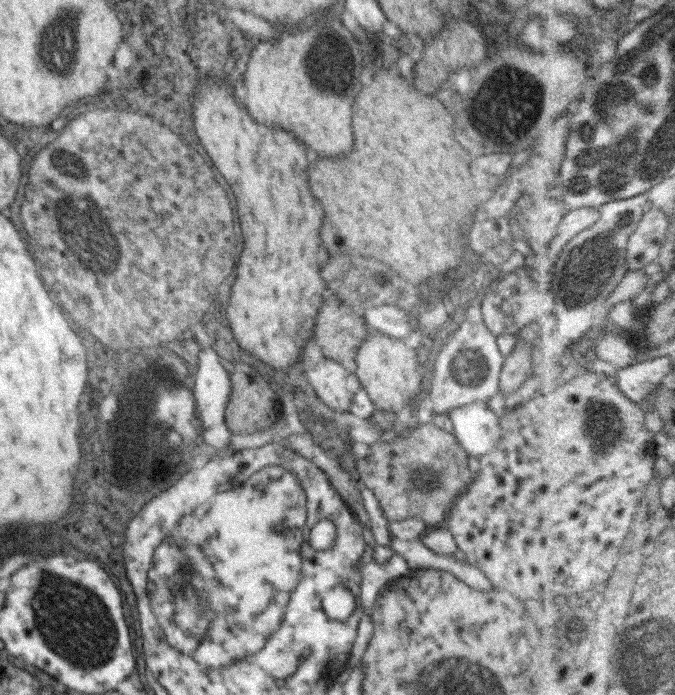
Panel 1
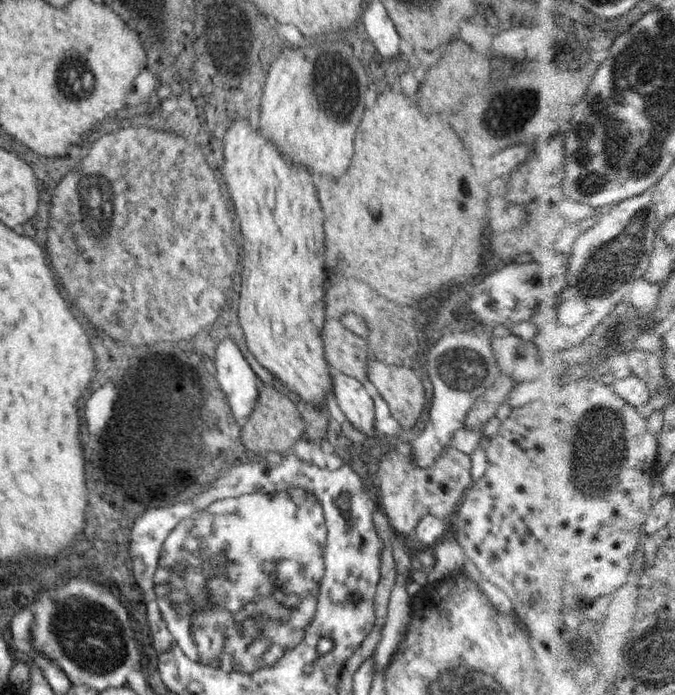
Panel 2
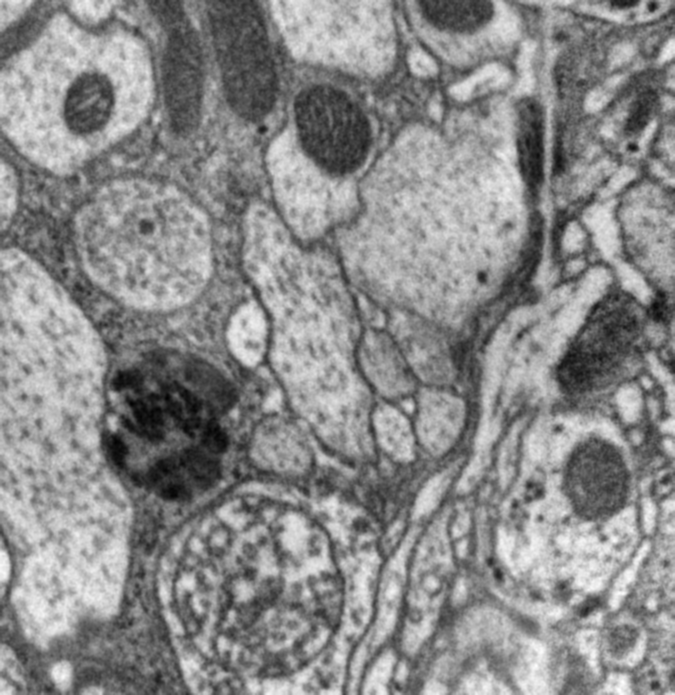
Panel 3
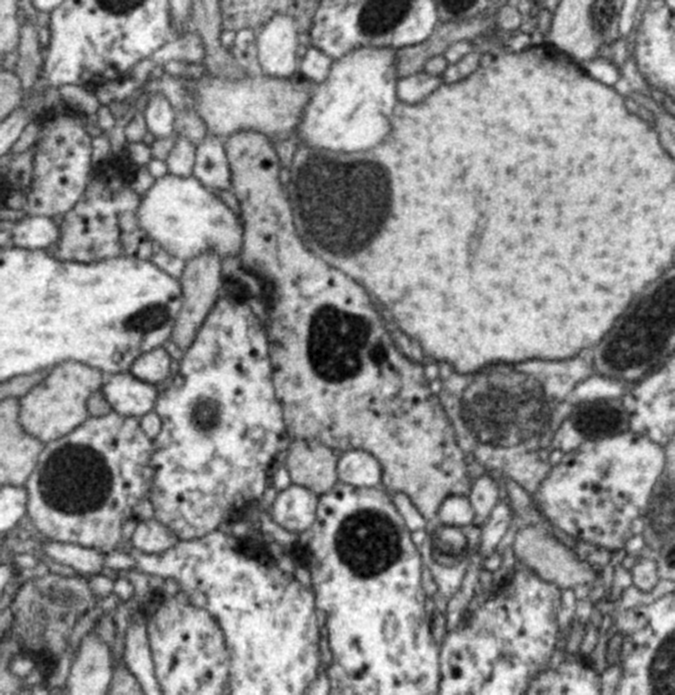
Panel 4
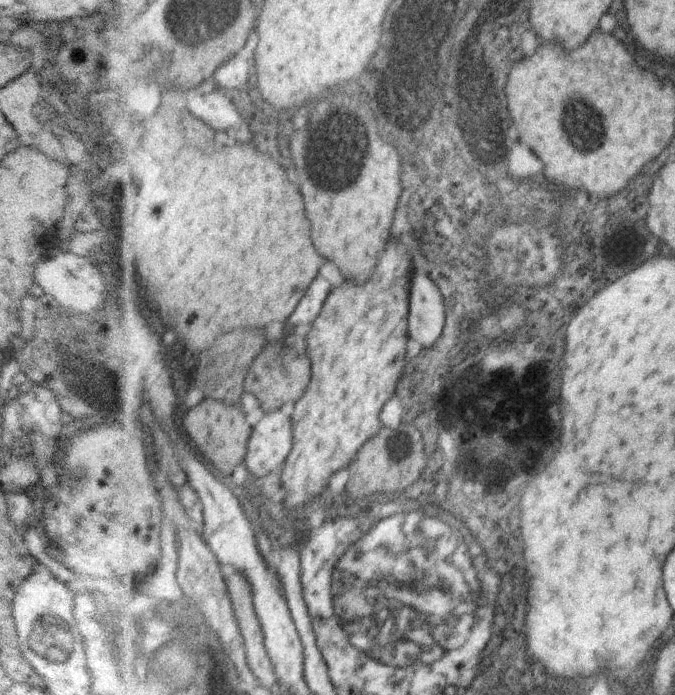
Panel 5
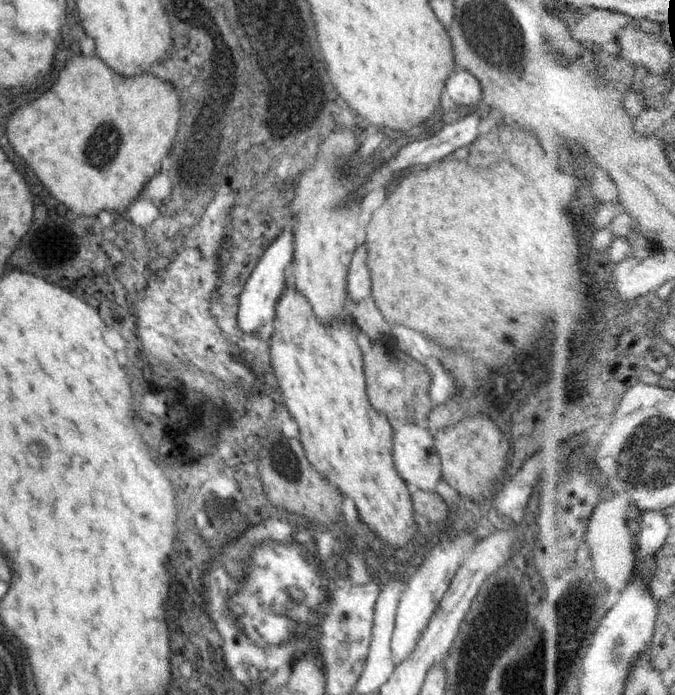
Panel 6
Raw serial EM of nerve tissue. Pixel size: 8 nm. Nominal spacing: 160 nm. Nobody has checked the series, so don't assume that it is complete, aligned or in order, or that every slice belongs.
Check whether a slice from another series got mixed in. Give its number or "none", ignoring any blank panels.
4

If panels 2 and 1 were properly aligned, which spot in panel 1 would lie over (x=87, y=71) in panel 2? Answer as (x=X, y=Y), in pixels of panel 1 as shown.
(x=83, y=59)

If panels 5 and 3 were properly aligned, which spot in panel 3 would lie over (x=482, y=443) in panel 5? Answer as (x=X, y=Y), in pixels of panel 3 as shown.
(x=192, y=443)

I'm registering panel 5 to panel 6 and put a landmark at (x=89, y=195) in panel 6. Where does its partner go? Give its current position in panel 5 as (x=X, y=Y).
(x=581, y=193)

